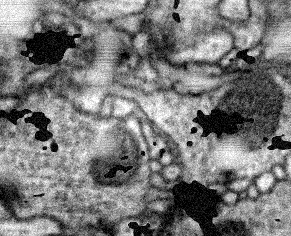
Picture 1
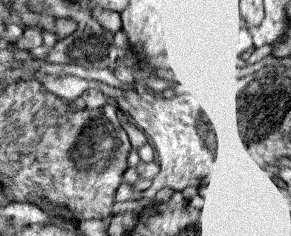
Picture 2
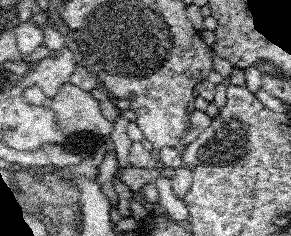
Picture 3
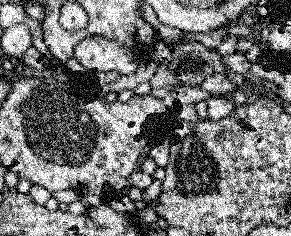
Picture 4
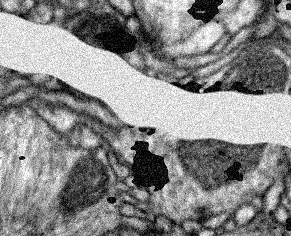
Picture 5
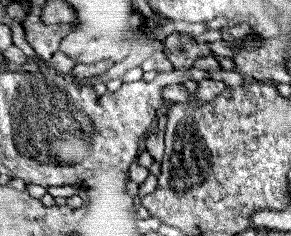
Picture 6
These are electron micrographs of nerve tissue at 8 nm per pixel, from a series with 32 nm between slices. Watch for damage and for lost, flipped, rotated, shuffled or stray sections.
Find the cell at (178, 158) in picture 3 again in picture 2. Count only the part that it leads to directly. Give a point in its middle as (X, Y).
(94, 98)

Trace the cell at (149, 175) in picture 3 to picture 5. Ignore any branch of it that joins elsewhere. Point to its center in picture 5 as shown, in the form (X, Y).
(103, 25)

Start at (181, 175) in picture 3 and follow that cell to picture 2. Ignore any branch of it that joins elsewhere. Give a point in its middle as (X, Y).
(68, 87)

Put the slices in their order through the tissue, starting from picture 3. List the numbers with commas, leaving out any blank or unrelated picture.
3, 6, 4, 1, 5, 2

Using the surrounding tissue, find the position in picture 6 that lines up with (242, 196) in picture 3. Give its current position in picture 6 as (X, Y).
(247, 150)

